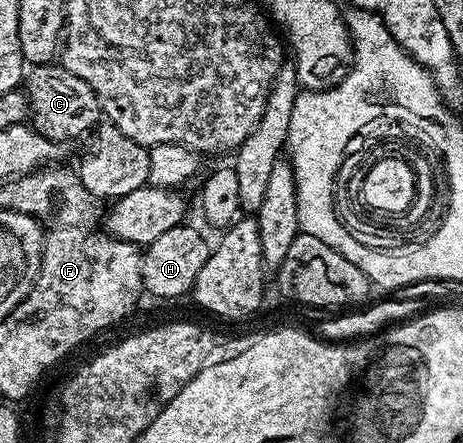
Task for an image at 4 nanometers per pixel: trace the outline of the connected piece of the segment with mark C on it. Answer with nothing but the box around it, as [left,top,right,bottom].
[23,65,103,145]

